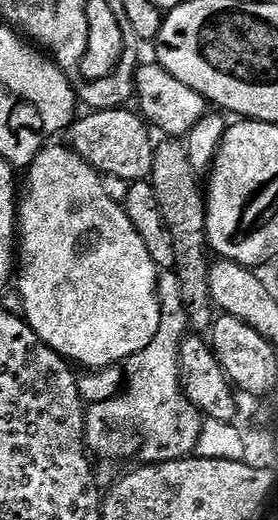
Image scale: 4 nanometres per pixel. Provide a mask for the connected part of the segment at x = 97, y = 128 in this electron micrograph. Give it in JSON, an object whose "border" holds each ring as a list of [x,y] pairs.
{"border":[[[126,106],[104,108],[87,111],[87,116],[79,115],[68,129],[68,144],[103,177],[115,176],[125,182],[145,181],[153,168],[156,140],[150,137],[152,129],[141,115],[128,109]]]}

